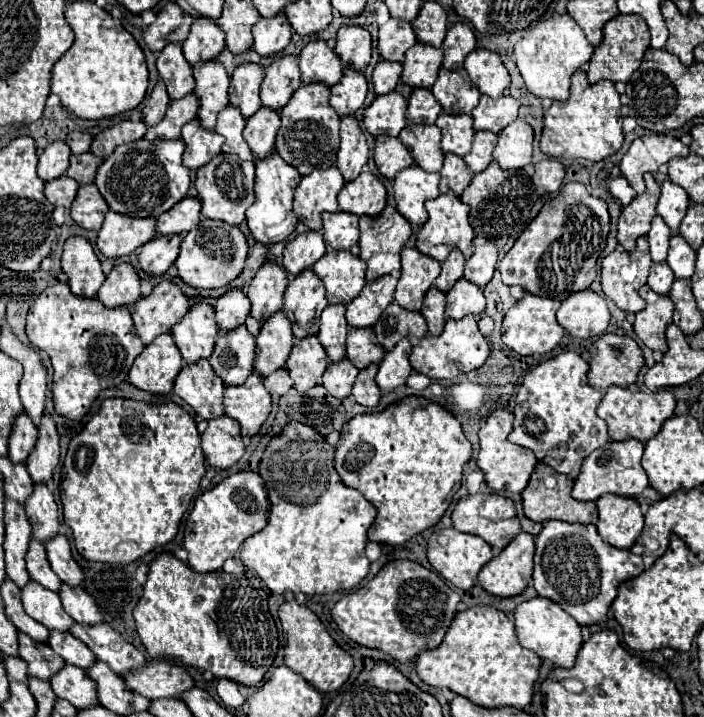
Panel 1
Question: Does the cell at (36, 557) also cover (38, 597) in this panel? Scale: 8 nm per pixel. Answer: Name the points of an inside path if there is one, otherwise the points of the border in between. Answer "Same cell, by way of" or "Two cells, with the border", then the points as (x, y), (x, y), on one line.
Two cells, with the border (31, 580), (38, 582), (39, 584), (41, 584), (43, 588), (46, 588), (47, 590), (52, 590), (53, 592), (59, 593)

